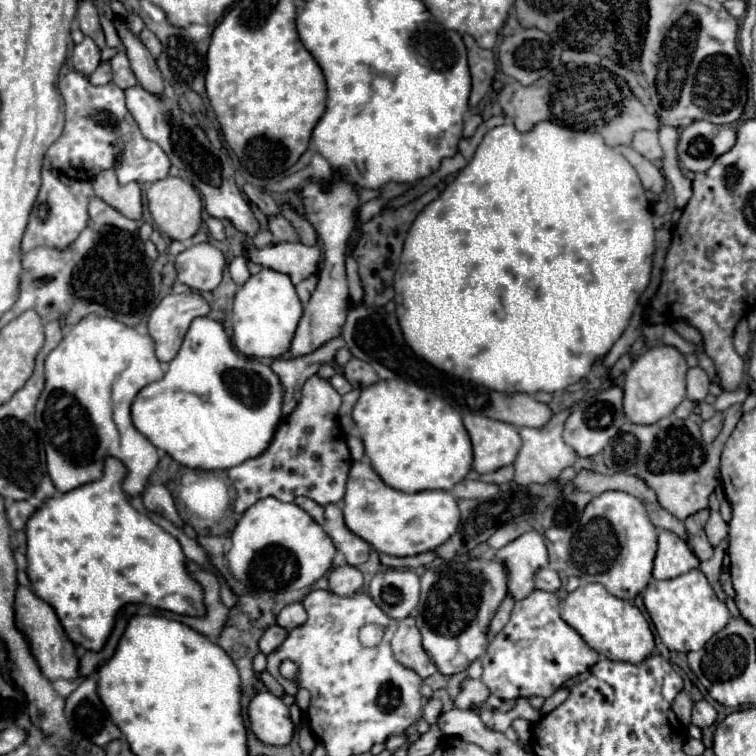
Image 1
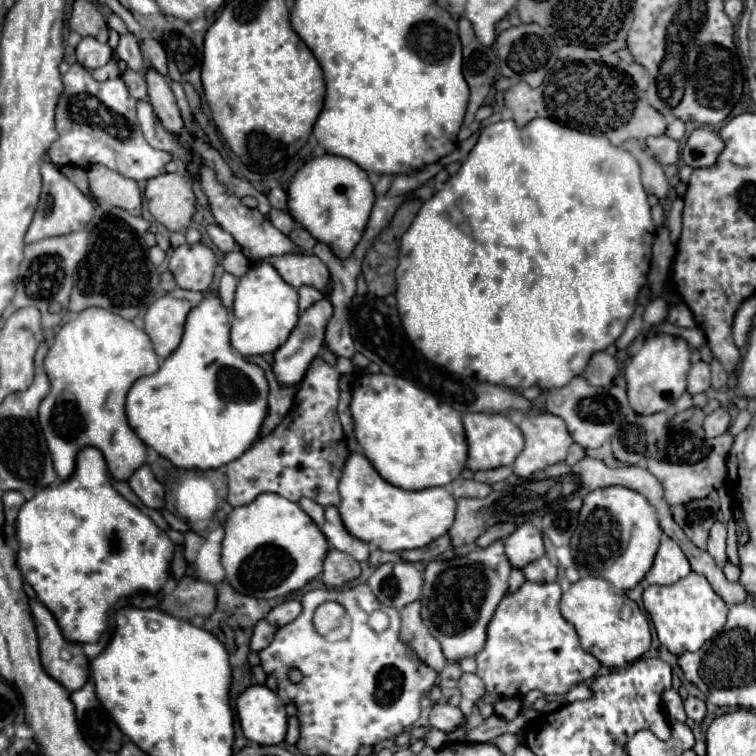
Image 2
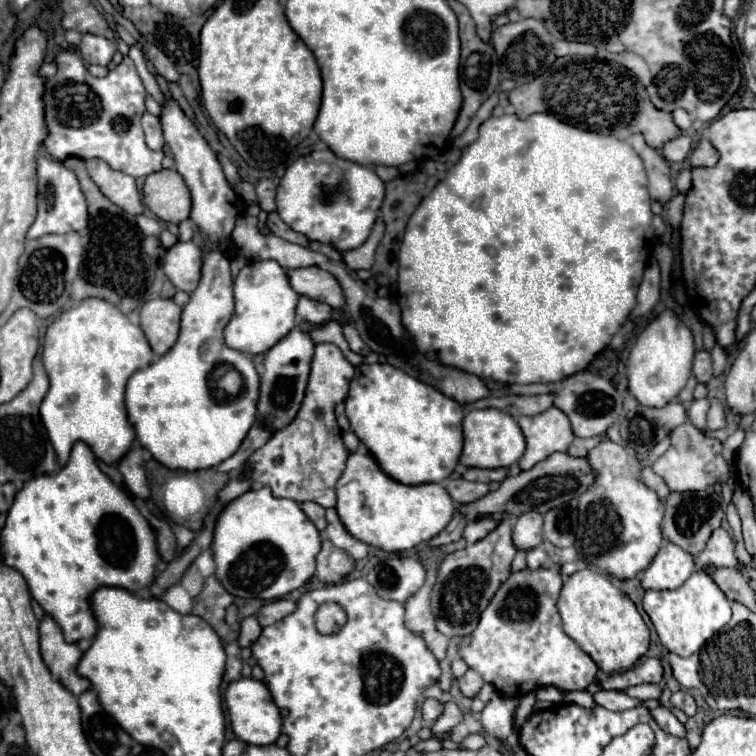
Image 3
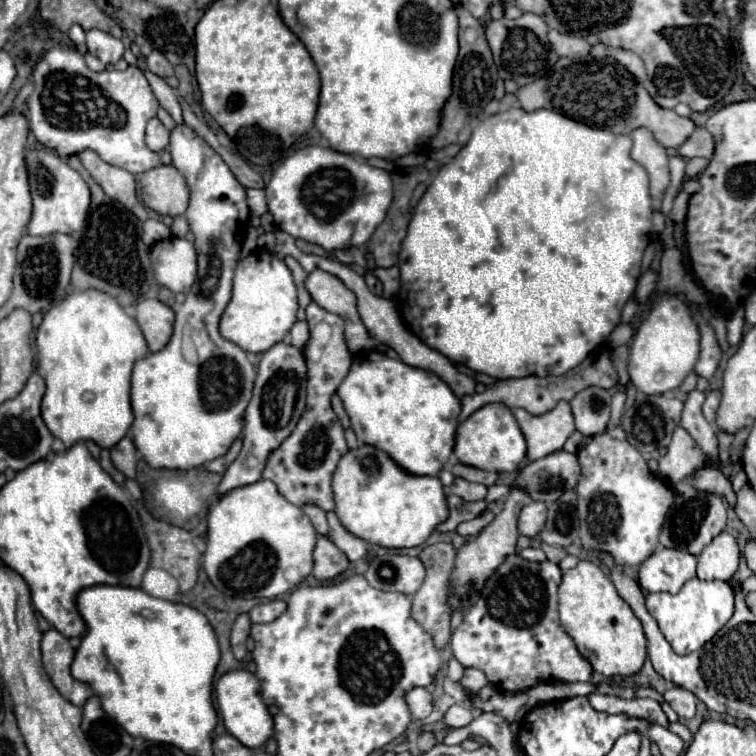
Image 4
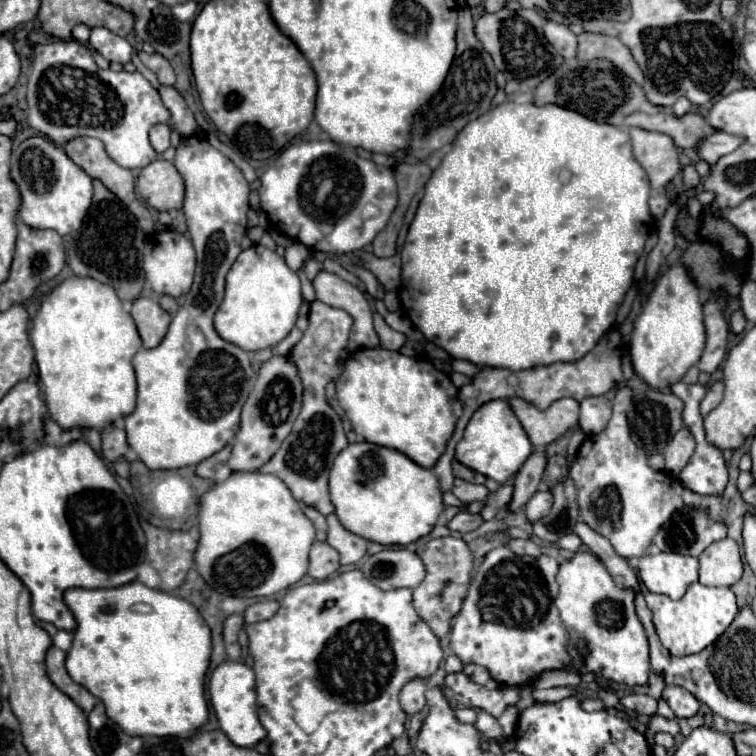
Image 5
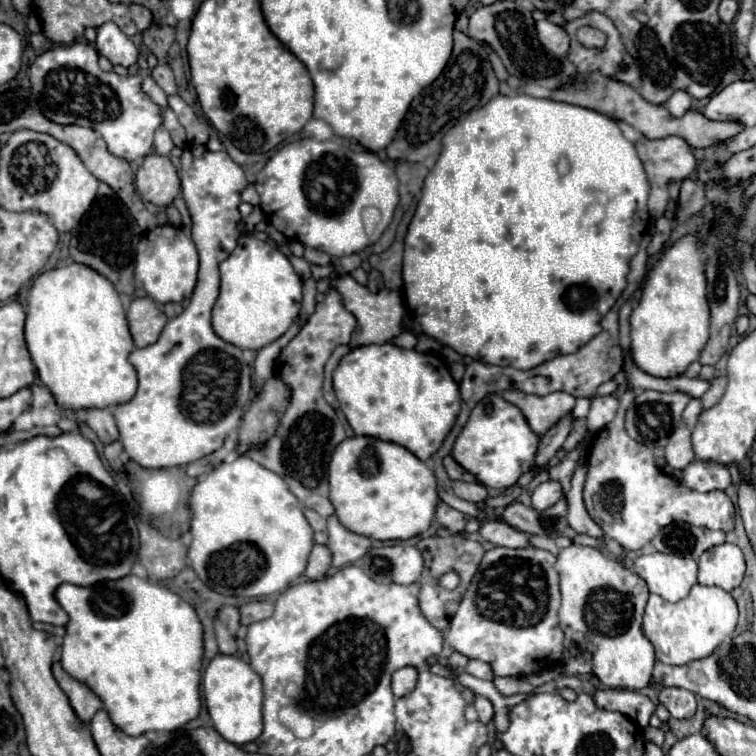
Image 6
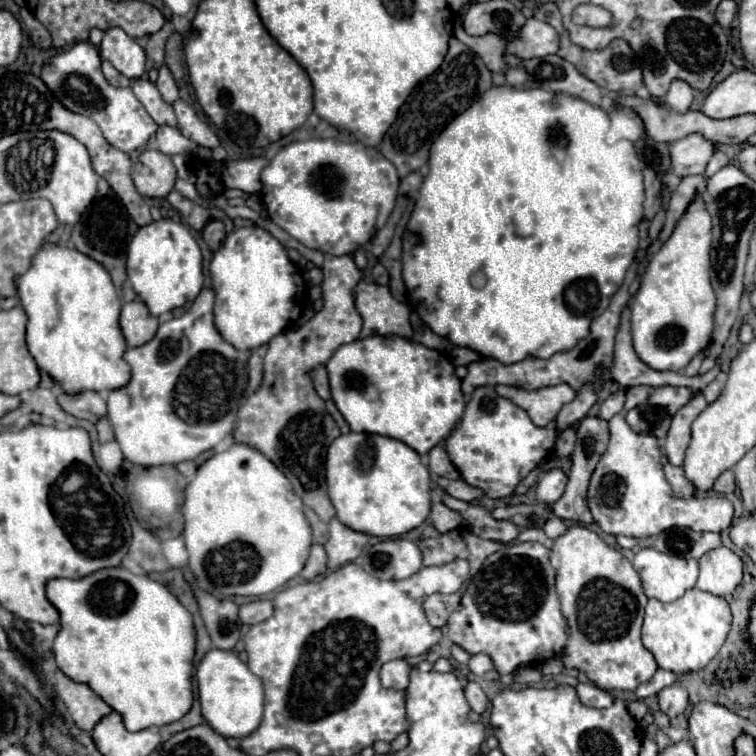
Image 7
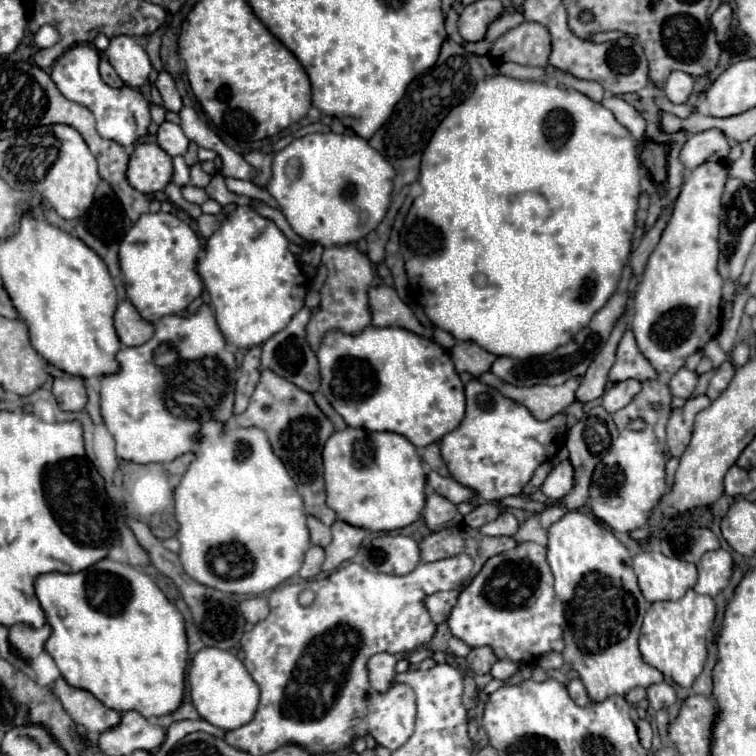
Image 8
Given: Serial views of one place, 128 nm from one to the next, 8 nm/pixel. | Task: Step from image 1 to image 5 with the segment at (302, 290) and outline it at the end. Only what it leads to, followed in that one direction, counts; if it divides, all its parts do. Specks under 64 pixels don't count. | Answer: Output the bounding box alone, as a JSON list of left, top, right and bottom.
[260,302,352,516]

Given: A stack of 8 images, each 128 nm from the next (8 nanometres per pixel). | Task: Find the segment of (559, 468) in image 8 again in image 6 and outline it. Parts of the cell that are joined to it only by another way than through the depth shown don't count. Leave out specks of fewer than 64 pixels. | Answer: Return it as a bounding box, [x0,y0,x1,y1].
[532,480,562,512]

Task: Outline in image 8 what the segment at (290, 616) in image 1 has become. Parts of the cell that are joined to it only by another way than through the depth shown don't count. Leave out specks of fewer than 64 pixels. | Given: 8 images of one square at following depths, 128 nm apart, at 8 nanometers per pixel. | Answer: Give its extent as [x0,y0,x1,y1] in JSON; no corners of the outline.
[240,596,270,624]

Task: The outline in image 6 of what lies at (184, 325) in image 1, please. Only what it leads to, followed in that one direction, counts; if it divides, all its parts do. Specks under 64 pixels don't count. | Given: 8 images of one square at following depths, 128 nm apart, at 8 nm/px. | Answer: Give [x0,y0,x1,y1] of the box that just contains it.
[126,298,168,348]

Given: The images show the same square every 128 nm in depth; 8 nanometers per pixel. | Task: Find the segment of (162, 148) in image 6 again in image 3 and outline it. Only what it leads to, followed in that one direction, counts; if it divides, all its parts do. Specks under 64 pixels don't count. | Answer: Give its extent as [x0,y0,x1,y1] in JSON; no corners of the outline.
[142,112,164,150]

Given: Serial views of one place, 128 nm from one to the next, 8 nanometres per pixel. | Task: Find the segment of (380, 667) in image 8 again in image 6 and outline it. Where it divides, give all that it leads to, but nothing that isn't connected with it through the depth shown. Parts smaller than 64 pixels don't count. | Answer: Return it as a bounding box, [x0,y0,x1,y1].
[392,668,418,698]

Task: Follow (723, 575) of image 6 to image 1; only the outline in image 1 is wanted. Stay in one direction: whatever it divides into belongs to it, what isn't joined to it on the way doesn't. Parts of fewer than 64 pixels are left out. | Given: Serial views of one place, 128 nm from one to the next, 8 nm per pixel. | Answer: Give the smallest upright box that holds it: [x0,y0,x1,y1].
[704,512,728,546]

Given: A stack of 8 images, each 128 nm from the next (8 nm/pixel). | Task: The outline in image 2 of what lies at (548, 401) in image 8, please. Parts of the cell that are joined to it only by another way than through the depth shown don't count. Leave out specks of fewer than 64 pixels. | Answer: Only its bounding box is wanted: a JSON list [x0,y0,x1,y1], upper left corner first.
[512,412,574,478]

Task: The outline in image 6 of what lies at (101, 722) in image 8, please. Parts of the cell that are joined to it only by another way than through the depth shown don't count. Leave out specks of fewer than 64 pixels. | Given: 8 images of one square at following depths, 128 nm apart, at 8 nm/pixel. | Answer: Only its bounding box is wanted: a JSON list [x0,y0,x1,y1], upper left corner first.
[52,656,102,722]

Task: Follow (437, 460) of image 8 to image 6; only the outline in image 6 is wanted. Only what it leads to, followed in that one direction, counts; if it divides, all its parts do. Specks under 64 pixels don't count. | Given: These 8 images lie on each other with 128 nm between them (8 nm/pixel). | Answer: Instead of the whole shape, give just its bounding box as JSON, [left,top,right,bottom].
[444,456,476,482]

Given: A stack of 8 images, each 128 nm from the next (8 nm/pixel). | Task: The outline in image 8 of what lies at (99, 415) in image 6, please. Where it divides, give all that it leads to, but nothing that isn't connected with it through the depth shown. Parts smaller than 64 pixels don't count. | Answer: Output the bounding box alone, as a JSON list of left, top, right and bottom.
[52,376,88,412]

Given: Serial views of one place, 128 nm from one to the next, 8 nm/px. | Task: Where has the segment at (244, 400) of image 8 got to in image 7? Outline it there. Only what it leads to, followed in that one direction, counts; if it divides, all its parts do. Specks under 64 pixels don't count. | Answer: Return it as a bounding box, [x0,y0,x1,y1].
[244,344,268,396]

